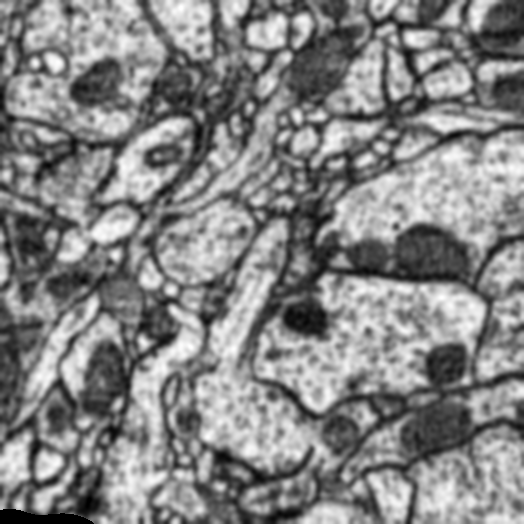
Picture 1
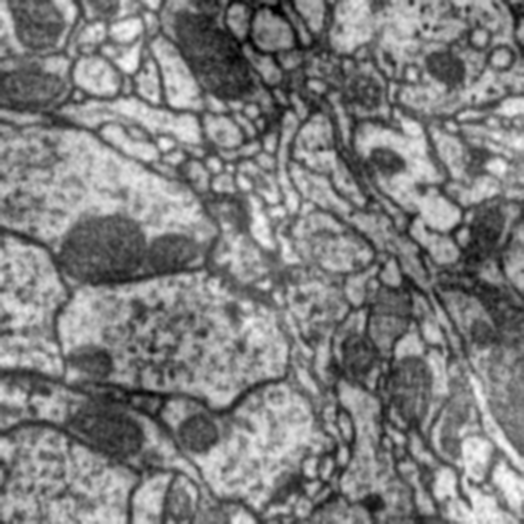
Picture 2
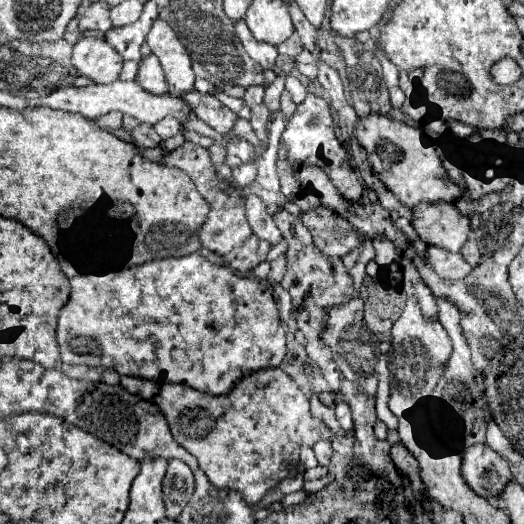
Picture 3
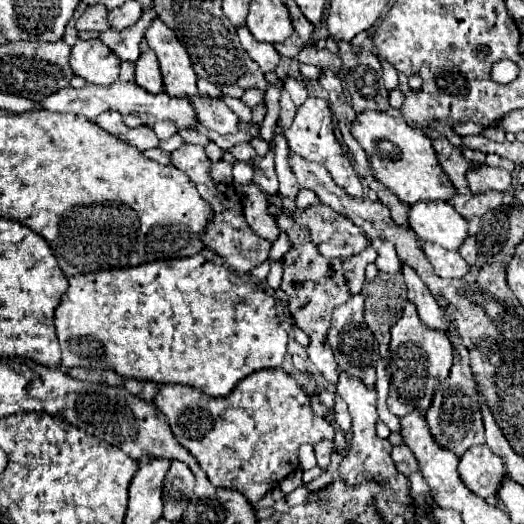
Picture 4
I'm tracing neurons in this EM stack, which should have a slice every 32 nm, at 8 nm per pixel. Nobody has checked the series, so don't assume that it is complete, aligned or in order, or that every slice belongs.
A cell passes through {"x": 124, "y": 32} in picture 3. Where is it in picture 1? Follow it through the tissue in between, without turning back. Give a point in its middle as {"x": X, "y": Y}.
{"x": 427, "y": 61}

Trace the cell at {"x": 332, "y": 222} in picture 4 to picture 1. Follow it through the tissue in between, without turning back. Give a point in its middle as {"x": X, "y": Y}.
{"x": 196, "y": 251}

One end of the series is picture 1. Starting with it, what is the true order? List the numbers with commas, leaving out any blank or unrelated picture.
1, 2, 4, 3

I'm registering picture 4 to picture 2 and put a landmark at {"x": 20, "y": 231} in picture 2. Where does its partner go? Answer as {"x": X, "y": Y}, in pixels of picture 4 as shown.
{"x": 17, "y": 218}

